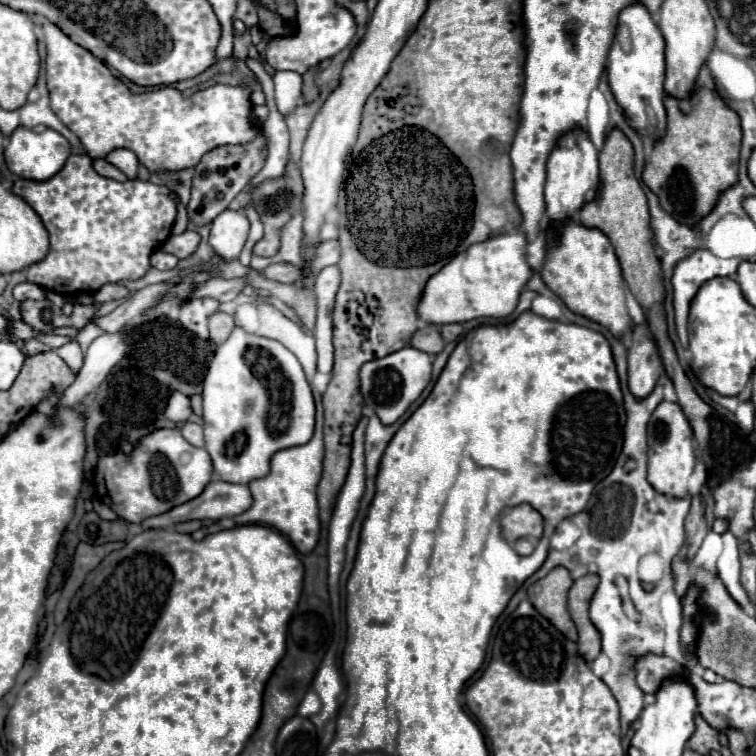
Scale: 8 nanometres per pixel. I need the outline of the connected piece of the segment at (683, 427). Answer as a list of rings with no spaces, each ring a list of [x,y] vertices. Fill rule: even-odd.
[[[660,402],[648,422],[648,482],[660,494],[686,496],[694,464],[694,432],[686,414],[676,402]]]

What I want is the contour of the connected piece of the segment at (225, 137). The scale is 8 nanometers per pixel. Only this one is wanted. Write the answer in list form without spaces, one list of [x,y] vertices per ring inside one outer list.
[[[52,22],[42,24],[42,32],[44,32],[44,42],[46,42],[46,84],[48,84],[48,92],[50,92],[50,106],[52,106],[54,114],[80,138],[84,150],[86,150],[86,154],[90,158],[106,158],[114,148],[128,148],[128,150],[132,150],[138,156],[138,162],[144,164],[148,170],[182,170],[182,168],[196,166],[200,162],[200,158],[208,150],[212,150],[212,148],[216,148],[220,144],[244,144],[244,142],[250,142],[254,138],[254,134],[260,130],[258,126],[254,126],[250,122],[252,102],[250,102],[250,90],[246,90],[246,88],[234,88],[234,86],[216,84],[216,86],[212,86],[208,90],[196,92],[194,98],[184,98],[176,88],[162,88],[162,90],[152,90],[152,92],[144,92],[144,94],[132,94],[118,78],[112,76],[112,72],[106,68],[104,62],[100,62],[98,58],[94,58],[88,50],[84,50],[76,42],[72,42],[56,24],[52,24]]]

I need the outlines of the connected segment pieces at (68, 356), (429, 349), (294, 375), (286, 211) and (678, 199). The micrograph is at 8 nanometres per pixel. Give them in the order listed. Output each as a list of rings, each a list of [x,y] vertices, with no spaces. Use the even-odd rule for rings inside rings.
[[[68,342],[68,344],[64,344],[62,348],[58,348],[58,356],[70,366],[70,370],[72,370],[74,374],[80,372],[84,354],[82,354],[82,350],[80,350],[80,346],[78,346],[76,342]]]
[[[424,326],[424,328],[420,328],[420,330],[414,332],[414,336],[412,336],[412,340],[410,340],[410,346],[434,356],[434,354],[442,352],[444,340],[440,338],[438,326]]]
[[[234,328],[230,338],[218,346],[206,378],[204,378],[204,440],[212,458],[218,480],[248,484],[268,474],[268,462],[276,450],[300,446],[312,438],[314,430],[314,398],[298,358],[280,342],[254,336],[242,328]]]
[[[288,162],[286,172],[280,178],[266,178],[264,182],[250,188],[250,206],[260,214],[260,222],[264,224],[264,236],[254,244],[252,254],[256,256],[276,256],[280,250],[280,232],[290,222],[290,218],[302,212],[302,198],[304,198],[304,182],[300,176],[298,162]]]
[[[708,64],[700,68],[696,86],[688,98],[678,100],[666,94],[664,106],[668,112],[666,134],[654,142],[650,160],[642,172],[642,180],[652,192],[658,194],[666,212],[670,212],[678,222],[696,226],[696,222],[712,210],[712,202],[716,202],[720,190],[736,182],[742,140],[740,118],[718,94]]]

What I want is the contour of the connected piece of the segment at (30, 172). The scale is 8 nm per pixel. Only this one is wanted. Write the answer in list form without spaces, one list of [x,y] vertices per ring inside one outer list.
[[[28,128],[14,130],[14,134],[10,136],[10,142],[4,150],[4,158],[6,158],[6,166],[12,174],[26,178],[26,180],[48,180],[52,178],[66,162],[66,158],[70,156],[70,146],[68,140],[62,134],[56,134],[56,130],[46,130],[42,134],[34,134]]]

